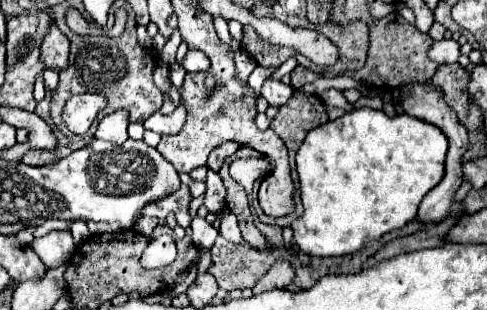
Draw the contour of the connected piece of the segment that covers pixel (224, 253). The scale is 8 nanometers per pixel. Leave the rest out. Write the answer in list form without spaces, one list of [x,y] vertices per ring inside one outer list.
[[[253,211],[253,220],[256,227],[259,227],[271,241],[273,249],[271,251],[257,251],[254,247],[251,247],[247,242],[243,243],[229,243],[229,241],[215,241],[215,245],[211,247],[213,251],[213,263],[209,267],[209,273],[213,273],[217,277],[217,283],[221,289],[225,291],[233,291],[233,289],[252,289],[254,285],[259,281],[259,277],[263,277],[263,273],[267,273],[267,269],[277,261],[277,259],[289,259],[289,251],[287,247],[283,245],[283,239],[281,239],[281,227],[279,225],[265,225],[262,223],[258,216]]]

